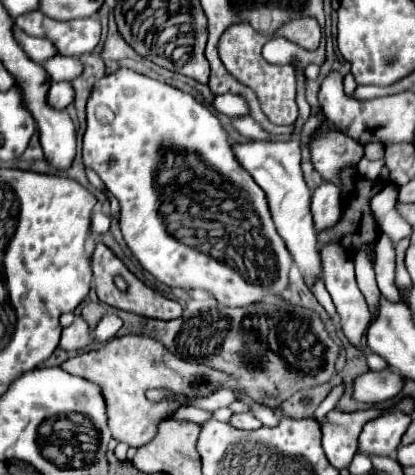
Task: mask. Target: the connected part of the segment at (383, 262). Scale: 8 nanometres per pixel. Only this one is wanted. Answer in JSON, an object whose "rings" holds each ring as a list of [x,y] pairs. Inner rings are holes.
{"rings":[[[381,233],[375,247],[375,273],[377,273],[377,285],[383,297],[387,297],[393,303],[399,303],[399,291],[395,287],[395,249],[387,237],[387,233]]]}

